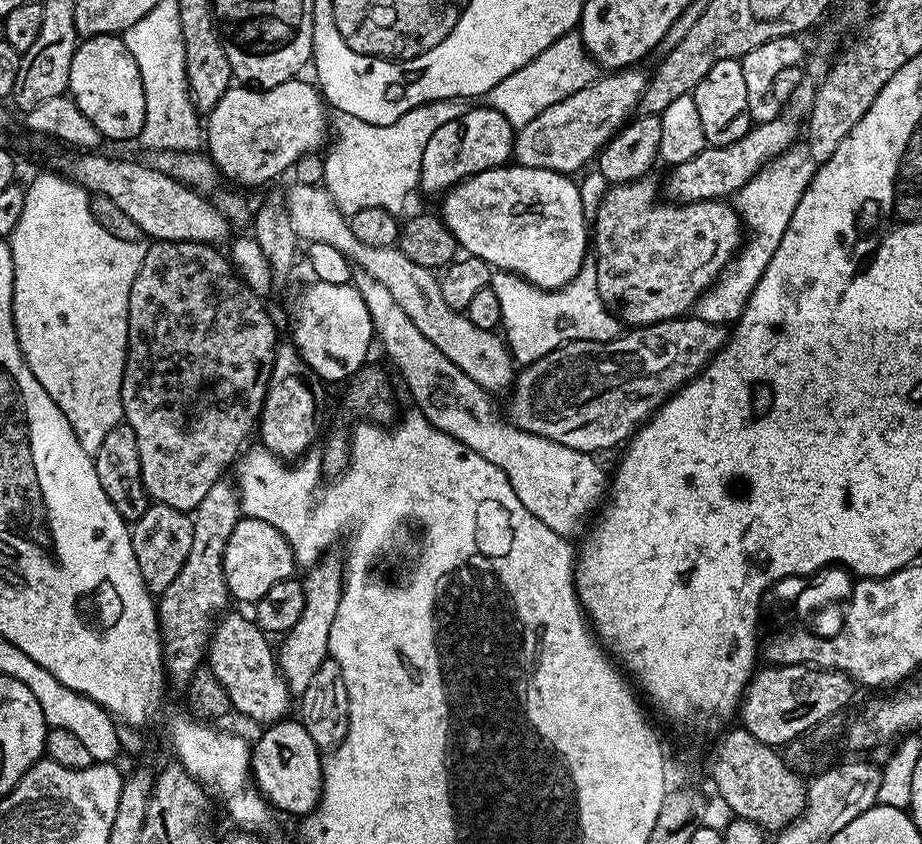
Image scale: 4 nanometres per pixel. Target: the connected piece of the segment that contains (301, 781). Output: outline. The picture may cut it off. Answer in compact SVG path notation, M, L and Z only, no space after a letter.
M285 718L267 725L252 749L252 779L259 792L273 809L281 808L295 818L303 818L316 809L320 788L324 785L322 749L306 734L299 719Z

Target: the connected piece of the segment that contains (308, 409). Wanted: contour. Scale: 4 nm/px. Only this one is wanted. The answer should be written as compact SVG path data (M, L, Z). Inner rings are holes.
M277 343L276 361L270 374L268 393L258 421L259 443L273 456L300 458L309 451L320 432L320 415L324 412L325 381L301 358L295 343Z

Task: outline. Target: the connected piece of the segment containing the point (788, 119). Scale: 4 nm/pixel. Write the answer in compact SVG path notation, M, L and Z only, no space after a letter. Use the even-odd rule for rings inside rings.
M800 84L792 92L792 105L788 108L788 113L777 114L773 120L765 120L757 123L749 128L748 133L742 138L738 138L738 142L730 142L726 146L718 146L717 148L705 146L698 154L694 154L694 158L690 158L690 162L682 162L675 165L671 169L672 172L668 176L668 188L666 184L666 192L668 192L673 201L689 204L690 202L698 202L699 200L724 200L736 193L739 188L746 186L746 182L750 182L750 178L754 178L754 174L759 172L770 163L774 158L778 158L783 152L788 151L797 143L796 135L801 135L802 118L807 117L812 111L812 100L816 97L816 89L812 84Z

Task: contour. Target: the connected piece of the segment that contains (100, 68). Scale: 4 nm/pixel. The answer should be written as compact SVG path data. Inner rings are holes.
M123 35L90 36L77 43L76 53L70 62L68 92L82 114L86 114L90 122L94 122L101 137L133 141L139 137L146 118L146 94L142 90L142 74L138 74L138 62L134 62L134 54L130 54Z

